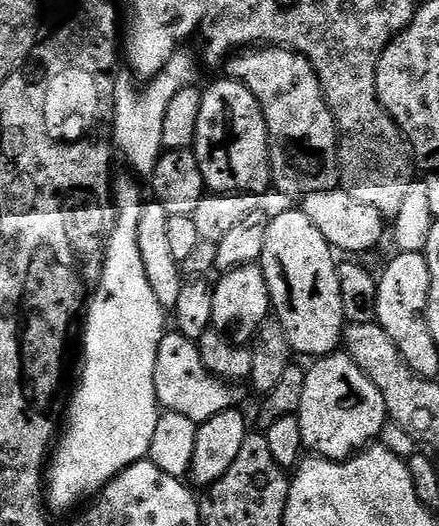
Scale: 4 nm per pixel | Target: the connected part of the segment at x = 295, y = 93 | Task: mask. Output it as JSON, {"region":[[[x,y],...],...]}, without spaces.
{"region":[[[266,45],[237,52],[224,63],[224,73],[243,83],[259,100],[269,129],[271,182],[281,194],[300,200],[306,194],[336,190],[341,184],[339,131],[313,65],[295,50]]]}

